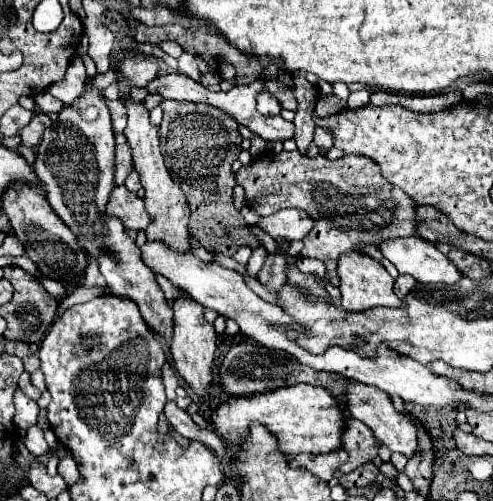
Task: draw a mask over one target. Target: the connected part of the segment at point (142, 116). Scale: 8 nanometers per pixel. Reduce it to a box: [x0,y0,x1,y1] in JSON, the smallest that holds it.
[123,97,191,253]

